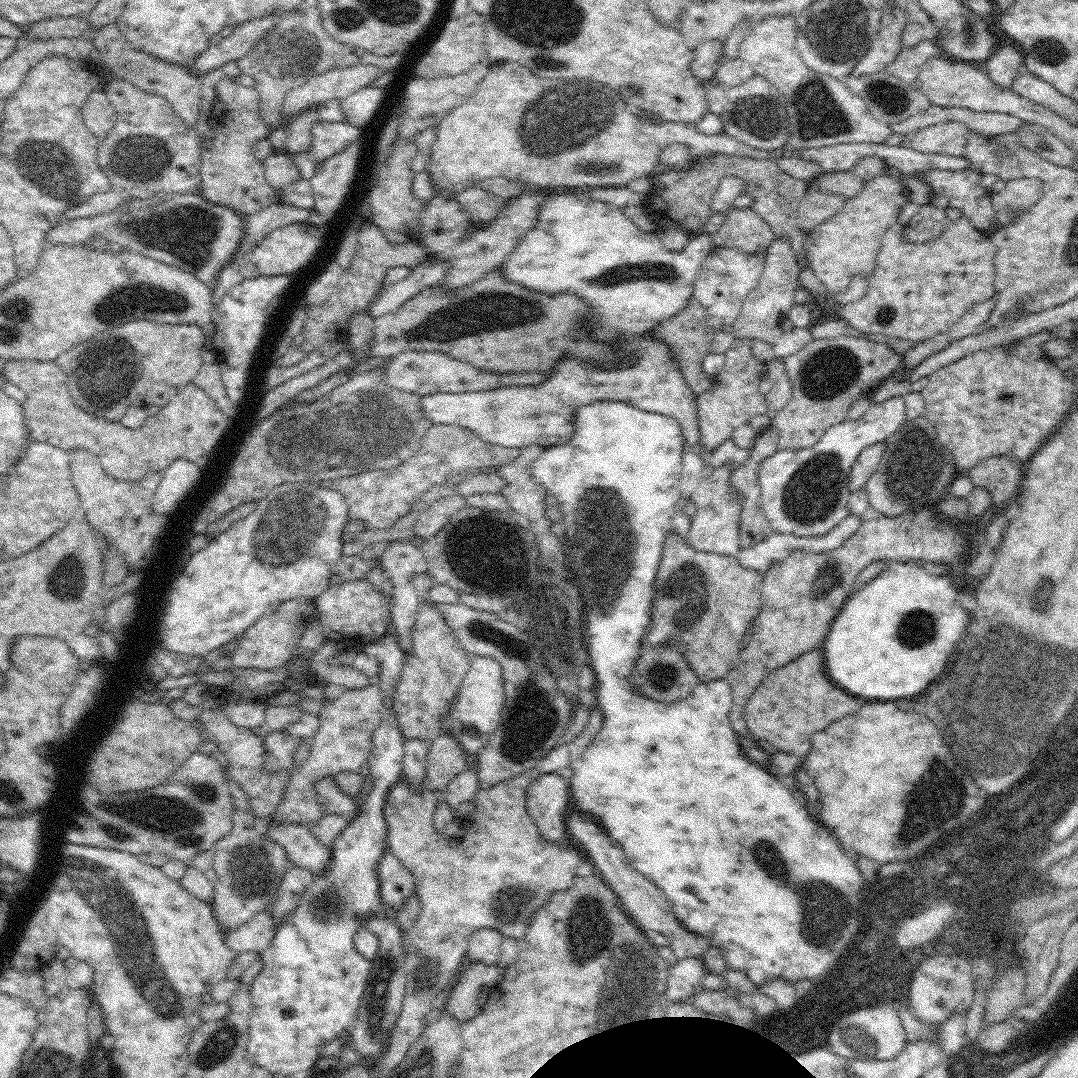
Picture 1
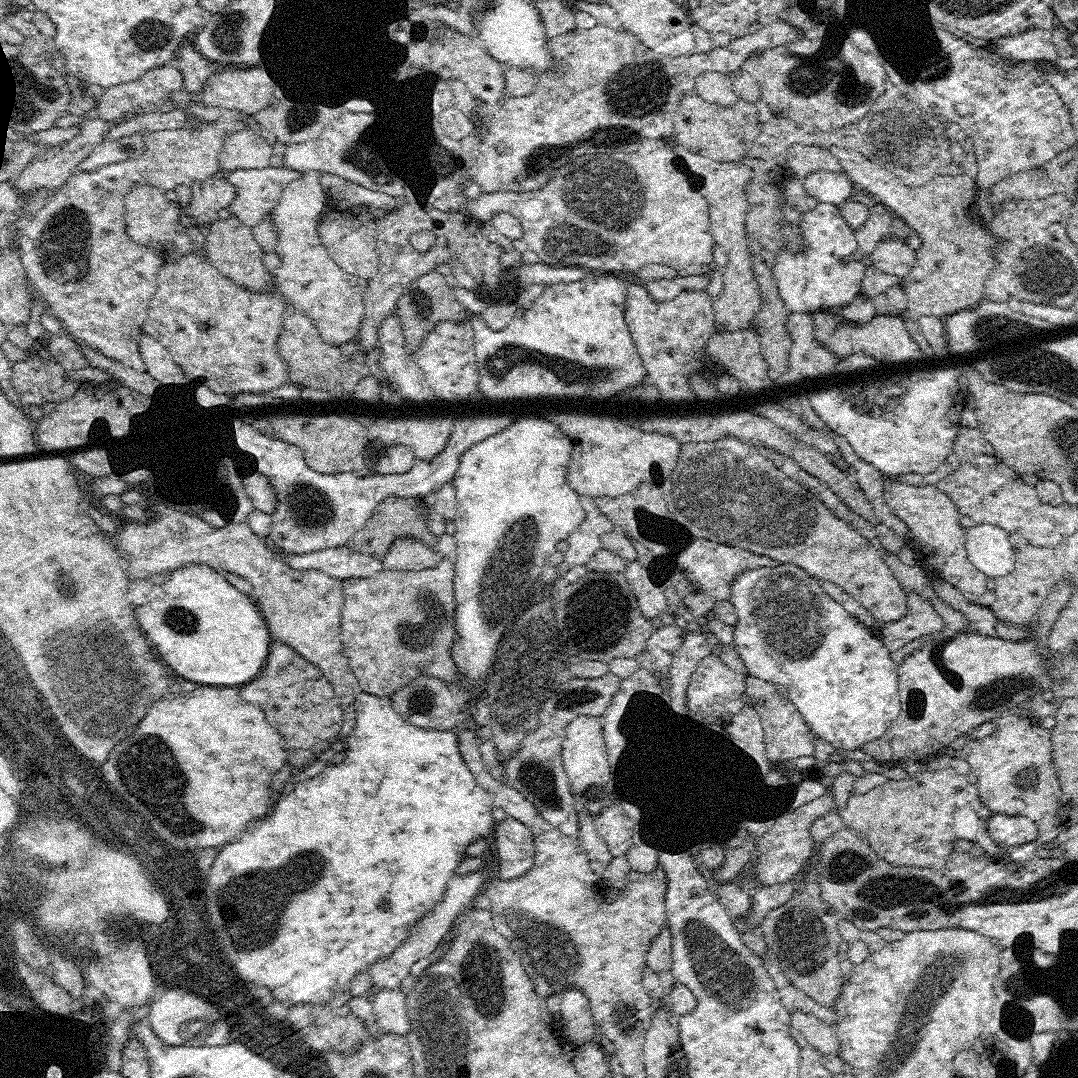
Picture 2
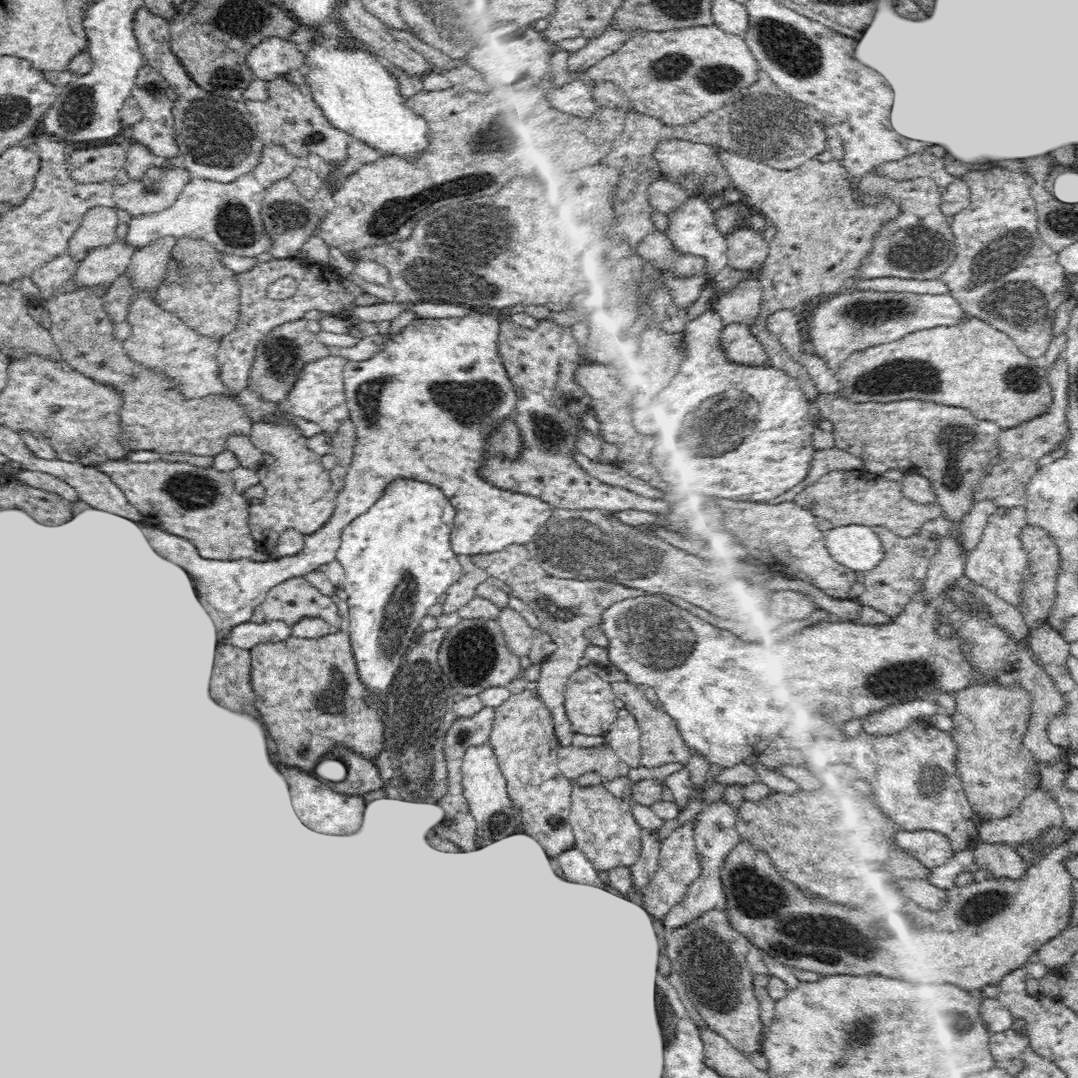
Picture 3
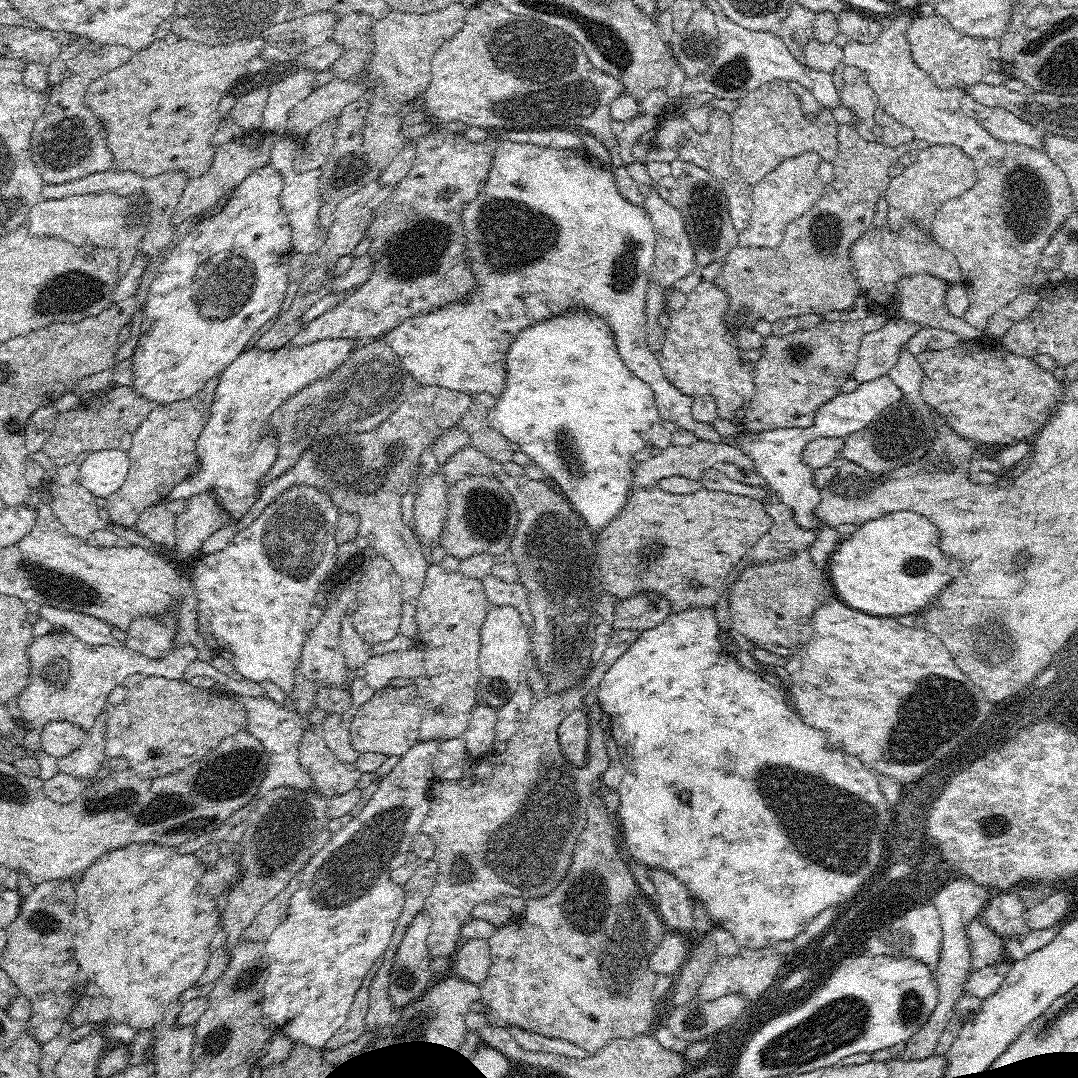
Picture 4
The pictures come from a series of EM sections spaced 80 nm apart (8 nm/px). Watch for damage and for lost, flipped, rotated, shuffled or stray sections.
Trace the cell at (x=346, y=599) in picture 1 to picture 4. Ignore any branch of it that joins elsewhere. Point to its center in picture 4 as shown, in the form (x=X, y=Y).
(x=378, y=609)

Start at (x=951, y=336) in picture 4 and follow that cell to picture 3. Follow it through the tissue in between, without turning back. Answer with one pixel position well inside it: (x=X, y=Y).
(x=35, y=479)

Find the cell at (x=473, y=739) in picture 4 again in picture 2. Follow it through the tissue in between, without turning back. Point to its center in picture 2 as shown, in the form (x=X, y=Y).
(x=615, y=829)

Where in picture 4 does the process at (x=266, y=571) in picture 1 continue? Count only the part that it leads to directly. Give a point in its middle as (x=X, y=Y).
(x=251, y=601)

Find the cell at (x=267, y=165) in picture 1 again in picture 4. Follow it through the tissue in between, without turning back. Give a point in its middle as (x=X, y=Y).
(x=249, y=109)

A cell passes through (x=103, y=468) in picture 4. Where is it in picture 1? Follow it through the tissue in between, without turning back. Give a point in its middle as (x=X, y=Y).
(x=179, y=485)

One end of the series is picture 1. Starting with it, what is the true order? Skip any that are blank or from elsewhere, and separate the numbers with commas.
1, 2, 3, 4

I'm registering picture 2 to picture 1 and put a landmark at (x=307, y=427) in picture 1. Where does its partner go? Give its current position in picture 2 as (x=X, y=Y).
(x=792, y=505)

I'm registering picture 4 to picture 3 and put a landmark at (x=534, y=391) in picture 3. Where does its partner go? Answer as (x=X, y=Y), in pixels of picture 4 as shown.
(x=440, y=210)

